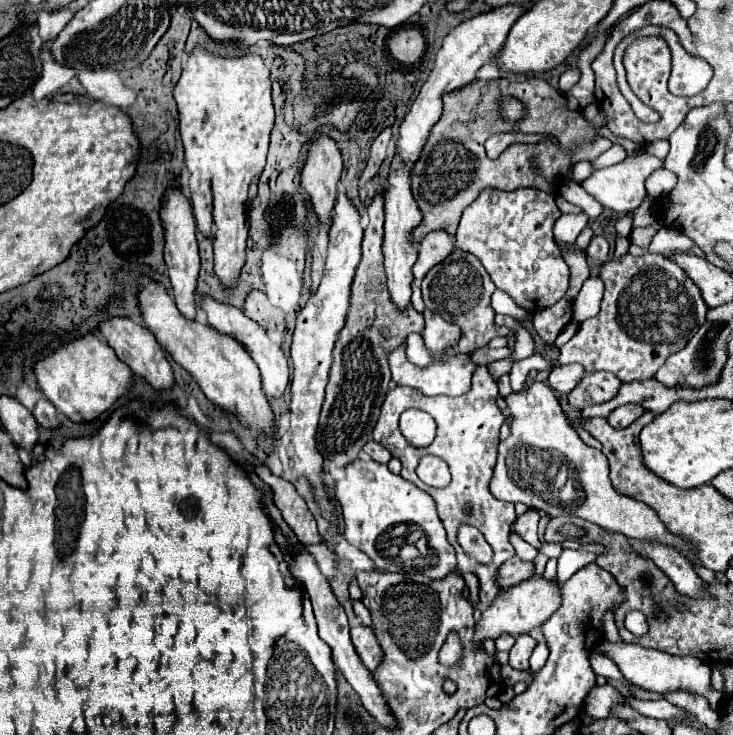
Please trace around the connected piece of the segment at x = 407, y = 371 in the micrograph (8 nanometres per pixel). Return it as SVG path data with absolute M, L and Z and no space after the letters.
M404 346L394 350L390 356L388 356L388 362L390 362L390 372L392 372L392 380L396 384L402 384L402 386L410 386L410 388L416 388L428 396L438 396L438 394L446 394L446 396L460 396L464 392L470 390L470 378L472 378L472 372L474 372L474 364L468 362L468 356L466 354L456 354L456 356L450 356L446 360L438 360L434 364L430 364L428 368L418 368L414 364L408 362L406 354L404 354Z

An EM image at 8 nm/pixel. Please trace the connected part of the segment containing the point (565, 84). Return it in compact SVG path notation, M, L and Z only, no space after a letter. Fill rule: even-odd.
M566 70L566 72L562 72L562 76L560 76L560 90L568 92L578 80L580 80L578 70Z

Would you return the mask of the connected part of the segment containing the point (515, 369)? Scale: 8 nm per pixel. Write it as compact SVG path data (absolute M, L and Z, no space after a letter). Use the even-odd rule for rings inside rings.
M624 254L600 266L600 280L606 286L598 316L584 320L578 332L560 348L556 360L546 360L538 354L516 362L510 370L510 386L520 392L526 374L540 368L556 368L578 362L586 372L606 370L616 374L622 382L654 378L664 360L682 350L684 344L704 324L708 306L692 280L684 280L684 272L662 254L632 256Z

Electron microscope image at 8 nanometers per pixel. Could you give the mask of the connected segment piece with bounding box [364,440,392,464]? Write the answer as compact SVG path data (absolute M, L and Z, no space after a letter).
M368 440L366 442L366 446L364 446L364 450L370 454L370 458L372 460L376 460L376 462L388 462L390 458L392 458L392 454L382 446L382 444L378 444L378 442L374 442L374 440Z

